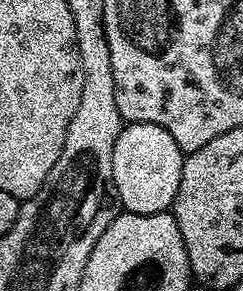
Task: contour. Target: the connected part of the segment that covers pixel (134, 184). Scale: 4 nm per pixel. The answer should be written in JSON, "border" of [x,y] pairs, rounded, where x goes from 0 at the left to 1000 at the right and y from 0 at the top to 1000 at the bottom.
{"border":[[[523,423],[465,491],[465,629],[486,701],[519,729],[683,732],[716,708],[761,529],[679,436],[630,423]]]}

